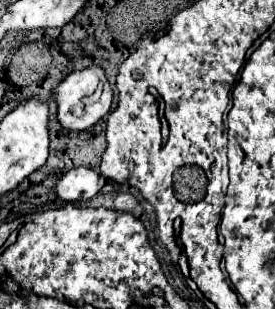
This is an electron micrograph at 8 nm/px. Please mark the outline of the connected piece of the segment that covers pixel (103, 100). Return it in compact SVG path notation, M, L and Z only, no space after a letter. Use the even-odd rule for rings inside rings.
M87 66L85 70L71 72L57 88L55 88L55 98L57 98L57 118L63 128L69 130L87 130L89 126L97 124L111 108L113 104L113 92L107 80L107 74L101 66ZM101 82L101 86L99 86Z

